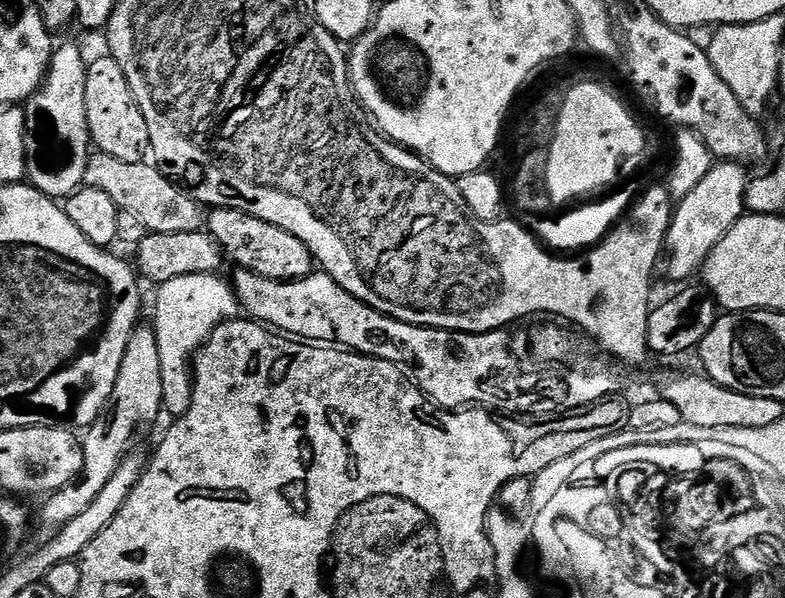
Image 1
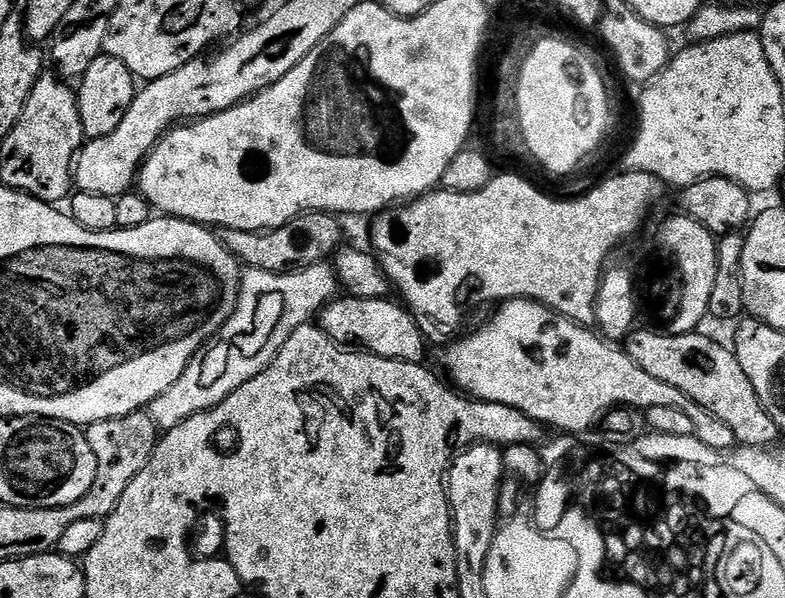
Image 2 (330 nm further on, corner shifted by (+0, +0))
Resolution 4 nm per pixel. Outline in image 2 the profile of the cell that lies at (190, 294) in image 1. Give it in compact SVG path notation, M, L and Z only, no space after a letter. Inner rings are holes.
M326 262L311 264L298 272L244 268L234 314L230 314L219 332L197 350L178 382L148 405L146 411L157 429L176 428L186 418L218 406L227 396L234 394L238 386L250 382L250 378L272 363L294 330L309 323L335 299L338 289L335 269Z

